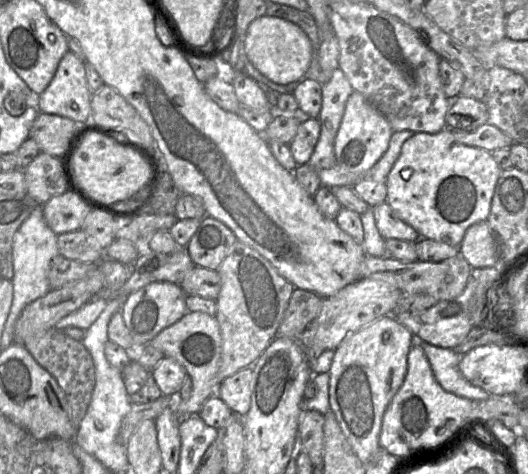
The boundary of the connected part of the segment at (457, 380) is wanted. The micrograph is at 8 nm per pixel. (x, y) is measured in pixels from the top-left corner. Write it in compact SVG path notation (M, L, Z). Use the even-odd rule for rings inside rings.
M415 336L414 345L421 346L437 382L445 391L472 400L486 400L490 397L484 389L463 377L459 370L461 356L453 349L431 345Z

